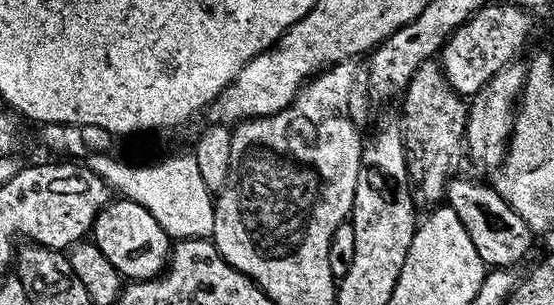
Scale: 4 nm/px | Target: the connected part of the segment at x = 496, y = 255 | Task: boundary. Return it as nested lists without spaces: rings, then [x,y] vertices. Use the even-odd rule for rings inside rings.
[[[454,179],[446,186],[445,200],[452,207],[452,211],[456,211],[460,223],[464,223],[464,231],[468,231],[472,244],[476,246],[476,255],[480,255],[480,259],[488,267],[514,267],[517,261],[522,261],[529,255],[530,248],[534,245],[534,237],[536,237],[535,230],[530,229],[528,223],[520,219],[520,215],[516,215],[514,208],[496,192],[493,184],[480,185],[476,181]]]

